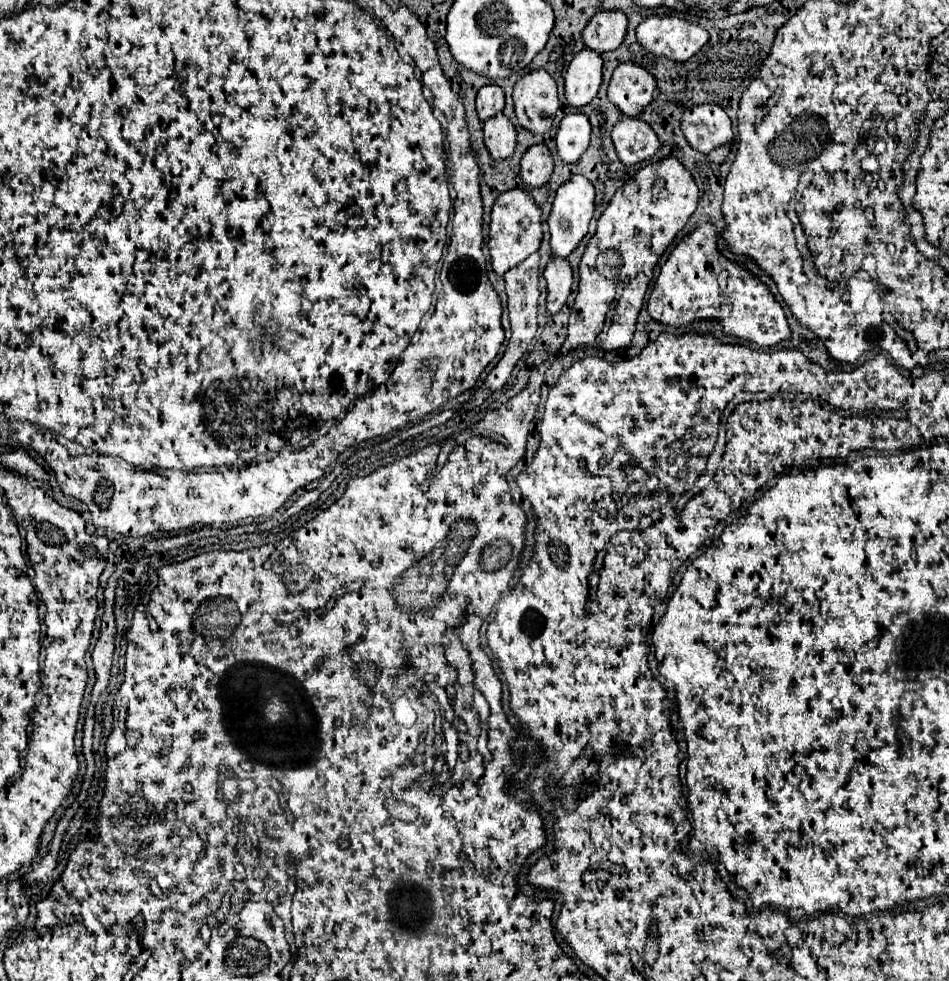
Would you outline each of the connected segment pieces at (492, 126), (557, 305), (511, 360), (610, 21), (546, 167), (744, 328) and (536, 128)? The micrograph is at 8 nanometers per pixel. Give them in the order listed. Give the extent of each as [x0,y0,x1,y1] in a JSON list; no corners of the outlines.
[[483,112,517,160],[543,258,573,314],[483,252,539,392],[583,10,627,54],[521,144,553,188],[647,222,791,348],[515,70,559,134]]

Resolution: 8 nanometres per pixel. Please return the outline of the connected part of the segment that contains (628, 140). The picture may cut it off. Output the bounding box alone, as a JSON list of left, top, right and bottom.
[611,118,661,166]

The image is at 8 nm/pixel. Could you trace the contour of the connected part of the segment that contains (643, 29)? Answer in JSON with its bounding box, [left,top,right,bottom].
[637,16,709,60]

